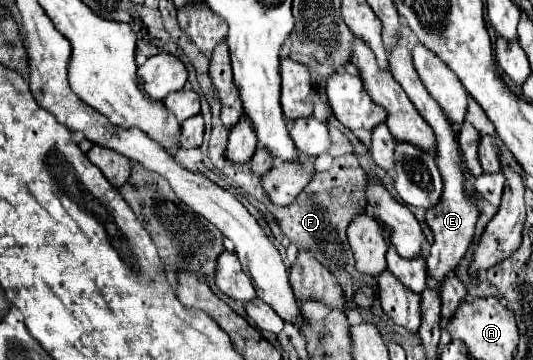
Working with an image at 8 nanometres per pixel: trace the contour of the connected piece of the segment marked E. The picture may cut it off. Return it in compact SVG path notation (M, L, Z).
M402 36L392 44L388 60L390 60L390 72L392 72L394 80L404 88L404 92L408 94L412 104L418 108L422 118L432 126L432 130L436 134L436 140L438 140L436 164L438 164L442 180L444 180L444 192L442 192L442 200L434 208L426 210L426 224L430 226L430 230L434 234L434 242L432 242L432 250L430 250L430 254L426 258L426 266L428 266L428 272L430 272L430 278L432 278L432 286L440 288L442 280L446 276L450 276L450 272L454 272L456 264L462 260L462 256L468 250L468 244L474 238L474 226L476 226L476 220L478 220L478 210L464 192L464 176L462 176L460 160L458 160L458 144L456 144L454 132L452 132L452 128L448 124L448 118L444 116L442 108L434 102L434 98L426 92L424 84L420 82L420 78L416 74L416 68L412 64L412 54L410 54L410 50L406 46L406 40Z

